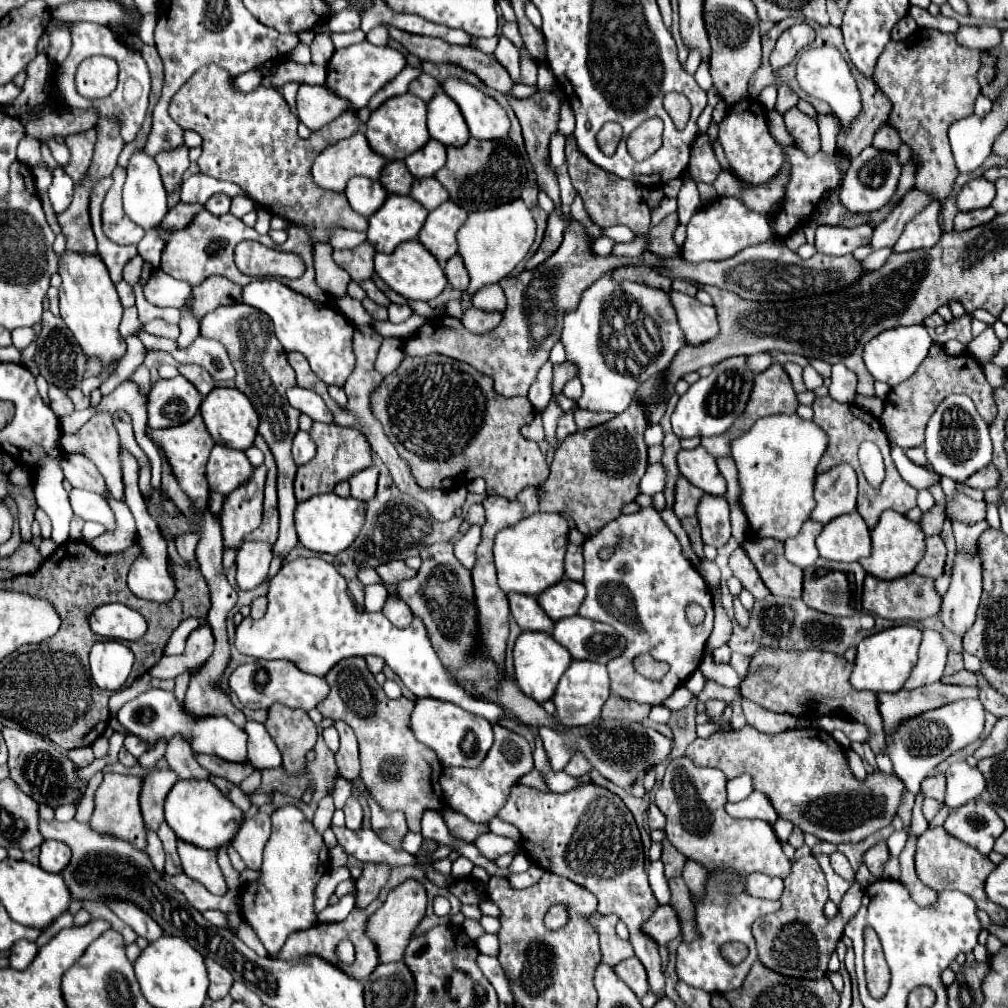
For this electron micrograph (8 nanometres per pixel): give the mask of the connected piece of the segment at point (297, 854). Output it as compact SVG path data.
M283 805L271 815L271 837L263 851L261 879L241 889L243 917L253 927L269 955L277 955L289 933L309 929L317 923L313 911L313 889L329 869L329 849L313 823L305 819L299 807Z

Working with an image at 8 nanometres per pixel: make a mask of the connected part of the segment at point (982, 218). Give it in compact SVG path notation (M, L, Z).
M985 207L985 209L975 209L975 211L967 211L967 213L957 213L953 229L955 231L965 231L971 227L979 227L985 225L987 221L991 221L995 217L995 209L993 207Z

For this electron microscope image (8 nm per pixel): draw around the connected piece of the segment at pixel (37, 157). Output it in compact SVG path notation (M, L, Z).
M25 135L21 141L19 141L19 151L17 151L17 159L29 167L35 167L37 163L43 163L41 159L41 141L31 137L31 135Z

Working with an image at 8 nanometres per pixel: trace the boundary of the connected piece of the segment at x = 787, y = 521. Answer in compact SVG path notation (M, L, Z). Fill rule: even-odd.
M799 415L763 417L745 435L731 443L731 455L739 471L739 503L757 537L775 537L785 541L809 519L809 513L815 507L815 467L825 447L827 435L813 421L805 421Z

